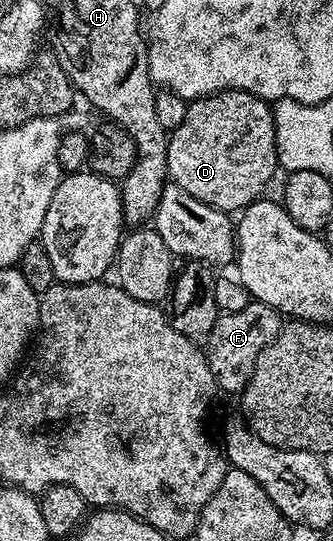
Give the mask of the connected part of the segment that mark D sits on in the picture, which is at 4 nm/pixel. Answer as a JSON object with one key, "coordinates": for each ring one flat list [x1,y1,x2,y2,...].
{"coordinates":[[220,90,216,94,207,94,204,98,193,99,186,107,184,121,180,123,180,128,169,131,168,134,168,156,166,157,166,173,169,181,173,185,179,186,188,196,196,196,204,204,208,204,217,210,227,212,241,212,250,205,251,202,259,201,263,197,262,189,270,182,274,170,279,169,278,153,276,152,276,132,274,131,274,111,263,99,249,94,247,90]]}

